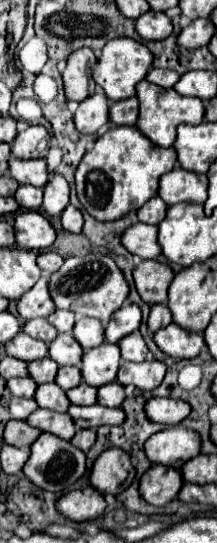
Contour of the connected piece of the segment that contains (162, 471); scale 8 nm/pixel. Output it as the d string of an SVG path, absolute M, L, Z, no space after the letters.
M160 464L150 466L140 478L140 496L152 506L166 506L170 500L178 496L182 488L180 472L172 468L164 468Z

